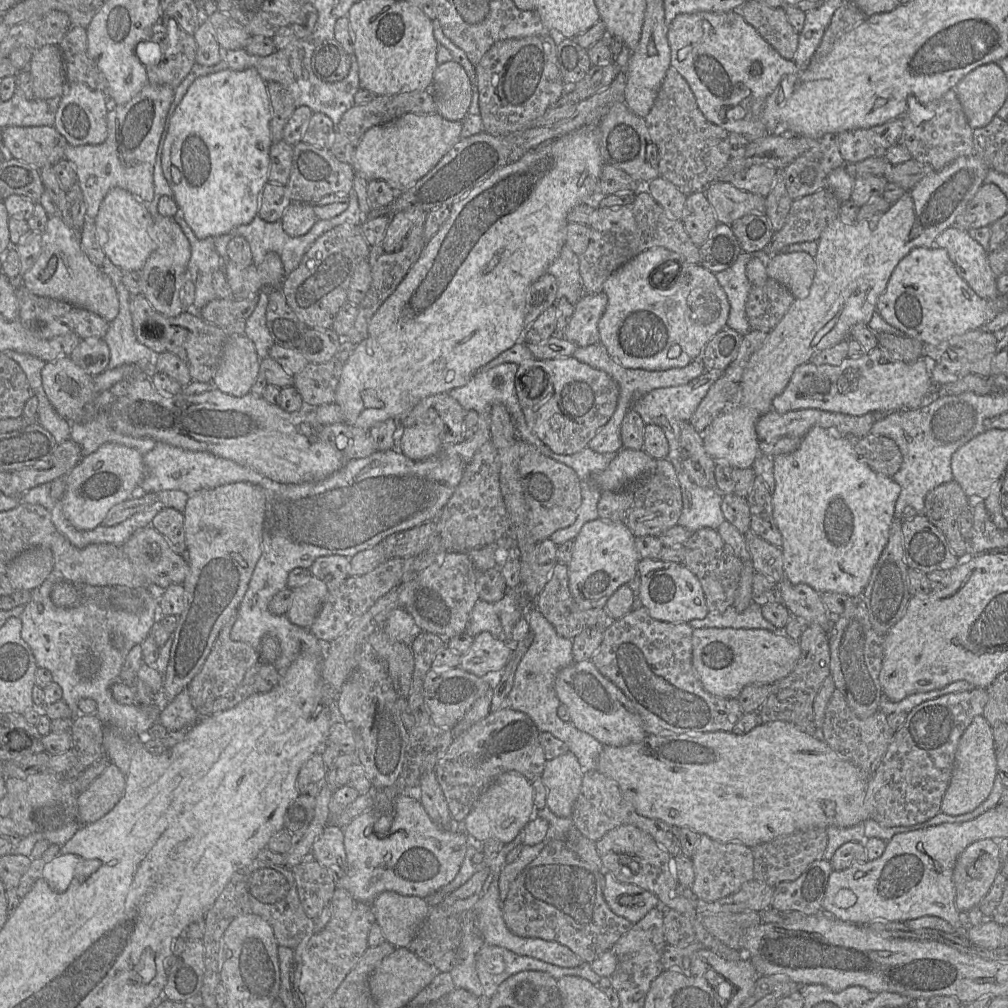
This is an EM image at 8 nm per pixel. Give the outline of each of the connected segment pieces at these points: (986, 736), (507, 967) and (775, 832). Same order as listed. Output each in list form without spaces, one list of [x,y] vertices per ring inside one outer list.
[[[979,715],[974,717],[959,740],[951,780],[942,799],[941,812],[951,816],[972,812],[988,798],[996,778],[996,747],[992,727],[983,715]]]
[[[487,943],[476,954],[475,967],[483,993],[489,999],[504,980],[521,971],[546,972],[556,980],[569,975],[578,976],[594,985],[598,985],[601,980],[587,962],[574,968],[564,968]]]
[[[785,721],[763,723],[748,733],[737,735],[733,732],[714,731],[686,733],[680,735],[647,735],[641,742],[626,746],[603,746],[599,757],[598,769],[600,773],[614,780],[623,795],[642,816],[658,819],[672,827],[684,827],[694,830],[700,835],[709,836],[721,843],[742,843],[750,848],[769,842],[776,837],[788,835],[814,828],[828,828],[830,826],[851,827],[869,819],[869,812],[865,807],[867,781],[858,768],[850,761],[838,755],[826,741],[804,733],[796,725]]]

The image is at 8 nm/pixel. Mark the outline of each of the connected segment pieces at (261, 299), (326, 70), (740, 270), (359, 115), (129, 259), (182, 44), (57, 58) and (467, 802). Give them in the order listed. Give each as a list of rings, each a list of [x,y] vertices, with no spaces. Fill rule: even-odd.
[[[268,290],[258,293],[258,302],[252,314],[245,320],[245,333],[253,343],[260,359],[269,356],[270,348],[275,344],[266,324],[266,311],[269,301]]]
[[[329,39],[317,46],[311,57],[311,69],[315,76],[324,82],[343,80],[351,68],[351,58],[342,46]]]
[[[764,250],[753,253],[742,251],[733,265],[714,273],[730,304],[726,327],[737,331],[742,336],[751,330],[745,311],[745,304],[752,286],[746,276],[746,265],[753,257],[758,257],[765,263],[771,259]]]
[[[423,90],[377,96],[366,104],[354,105],[342,116],[339,131],[356,147],[368,129],[392,122],[407,113],[437,113],[432,92]]]
[[[112,188],[104,197],[93,220],[105,255],[121,270],[140,271],[155,249],[152,239],[154,217],[141,202],[127,190]]]
[[[162,17],[157,23],[159,33],[148,40],[154,44],[142,42],[155,48],[155,61],[144,60],[138,53],[138,47],[135,53],[146,68],[148,84],[168,85],[176,89],[196,63],[195,39],[184,32],[175,20],[169,20],[165,26]]]
[[[45,45],[35,50],[27,68],[32,77],[33,94],[37,99],[61,97],[67,83],[62,52],[57,45]]]
[[[505,705],[453,738],[435,773],[454,822],[464,821],[478,797],[500,774],[516,771],[530,782],[542,776],[546,759],[539,733],[527,714]]]

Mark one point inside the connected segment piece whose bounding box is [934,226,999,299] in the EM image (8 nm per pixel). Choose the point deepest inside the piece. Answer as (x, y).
(970, 259)

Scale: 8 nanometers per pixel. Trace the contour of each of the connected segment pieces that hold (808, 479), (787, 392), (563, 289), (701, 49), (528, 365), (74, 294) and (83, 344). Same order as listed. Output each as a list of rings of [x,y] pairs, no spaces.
[[[819,426],[812,427],[804,436],[797,450],[789,454],[780,454],[773,457],[775,489],[772,493],[773,517],[782,536],[781,550],[784,575],[792,584],[807,584],[818,593],[837,592],[846,594],[851,598],[862,596],[873,568],[887,545],[890,526],[894,519],[895,503],[901,491],[900,485],[891,477],[873,471],[857,458],[853,449],[853,441],[854,439],[841,436],[834,431]]]
[[[878,346],[861,357],[846,357],[837,366],[822,364],[817,365],[806,362],[797,366],[782,393],[772,401],[772,409],[778,413],[785,413],[799,409],[820,409],[829,412],[861,416],[869,412],[890,413],[902,409],[917,409],[930,404],[938,399],[938,388],[943,384],[935,384],[931,378],[931,371],[936,361],[931,357],[921,357],[916,362],[909,364],[895,359],[889,350]]]
[[[568,246],[562,247],[546,273],[553,275],[557,281],[556,301],[565,297],[575,306],[585,294],[579,273],[579,258]]]
[[[731,11],[731,12],[717,12],[717,13],[713,13],[713,12],[695,12],[695,13],[682,13],[682,14],[678,14],[674,20],[672,21],[671,25],[668,28],[668,42],[671,48],[671,65],[685,78],[685,80],[687,81],[687,83],[689,84],[692,92],[694,93],[694,96],[696,98],[696,102],[697,105],[699,107],[699,109],[701,110],[701,112],[703,113],[703,115],[706,117],[706,119],[708,121],[710,121],[711,123],[718,125],[720,127],[722,127],[723,129],[725,129],[727,132],[736,132],[738,134],[741,134],[745,137],[748,138],[749,141],[754,141],[757,140],[759,138],[762,138],[764,136],[767,135],[774,135],[774,134],[769,134],[767,128],[765,127],[764,123],[762,122],[762,110],[765,104],[765,101],[767,99],[767,97],[772,94],[775,89],[777,88],[777,86],[779,85],[780,81],[783,79],[783,77],[785,77],[788,74],[795,74],[798,77],[799,71],[800,69],[796,66],[796,64],[794,63],[793,60],[787,60],[785,58],[783,58],[775,49],[773,49],[771,47],[771,45],[765,41],[761,35],[755,30],[755,28],[753,26],[751,26],[749,23],[747,23],[743,16],[736,12],[736,11]]]
[[[575,357],[522,362],[515,375],[515,389],[527,426],[560,455],[575,454],[587,447],[613,415],[619,398],[619,387],[610,375]]]
[[[57,214],[48,219],[42,233],[42,250],[34,265],[23,275],[22,285],[31,293],[67,302],[98,314],[111,323],[119,312],[119,299],[111,279],[84,253],[76,235]]]
[[[104,339],[81,340],[70,357],[75,365],[92,377],[102,374],[110,361],[110,349]]]

